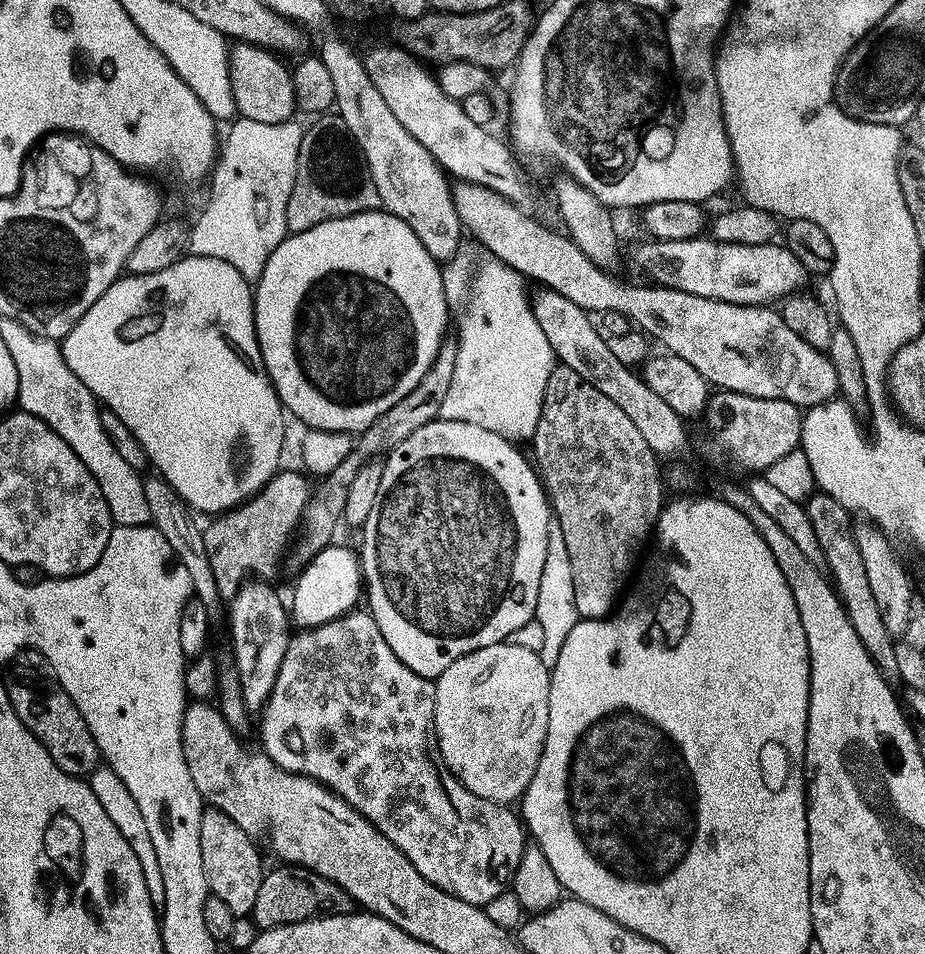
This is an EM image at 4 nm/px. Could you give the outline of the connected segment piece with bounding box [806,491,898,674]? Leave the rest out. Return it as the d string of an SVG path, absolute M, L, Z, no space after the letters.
M821 491L807 498L806 509L813 524L814 536L818 538L818 546L821 547L823 567L850 618L850 626L854 626L862 646L866 646L876 667L883 674L896 673L898 670L898 662L894 659L896 644L891 634L887 632L878 612L877 603L874 602L873 591L870 590L869 579L866 578L865 563L862 562L862 555L859 554L858 544L855 541L853 517L833 496Z

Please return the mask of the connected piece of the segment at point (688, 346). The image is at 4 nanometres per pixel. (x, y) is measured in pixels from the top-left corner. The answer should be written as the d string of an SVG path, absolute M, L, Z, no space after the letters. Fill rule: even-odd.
M460 182L453 187L452 197L461 225L467 231L469 228L490 251L487 253L495 259L501 260L529 281L537 280L537 285L552 288L564 295L585 313L622 313L645 337L653 336L654 339L661 340L669 353L690 362L709 385L717 384L717 389L754 398L778 398L801 410L812 408L815 404L824 404L837 395L838 374L834 374L834 366L828 361L827 355L821 349L812 348L808 342L802 342L802 338L798 338L798 334L794 334L794 330L786 326L775 307L731 304L714 298L702 298L698 294L686 294L677 288L649 286L647 283L623 284L622 281L615 280L609 271L590 262L590 258L586 258L586 254L582 254L582 250L578 250L576 243L567 235L559 236L554 229L539 224L534 217L524 213L525 209L521 205L510 202L502 194L481 184Z

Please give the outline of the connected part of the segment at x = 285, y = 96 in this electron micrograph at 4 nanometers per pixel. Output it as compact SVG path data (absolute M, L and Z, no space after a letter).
M236 42L228 54L228 69L236 111L243 119L254 122L286 122L297 111L294 82L289 65L283 64L277 53L259 44Z

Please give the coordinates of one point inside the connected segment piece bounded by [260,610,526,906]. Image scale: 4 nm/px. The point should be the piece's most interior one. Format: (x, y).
(345, 710)

